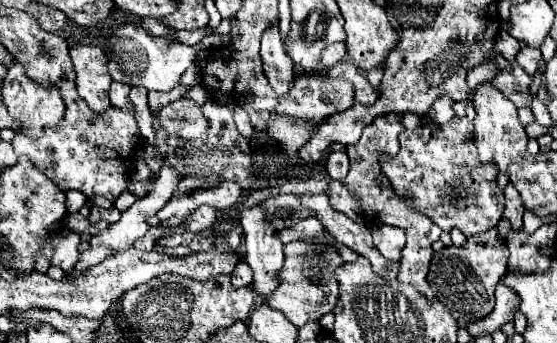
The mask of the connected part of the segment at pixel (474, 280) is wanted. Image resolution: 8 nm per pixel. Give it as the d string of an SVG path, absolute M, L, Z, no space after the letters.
M488 229L488 233L472 235L464 245L448 245L442 251L434 253L430 261L428 281L436 291L438 301L452 313L452 317L466 325L486 317L494 309L494 287L506 271L508 247L500 239L498 229Z

